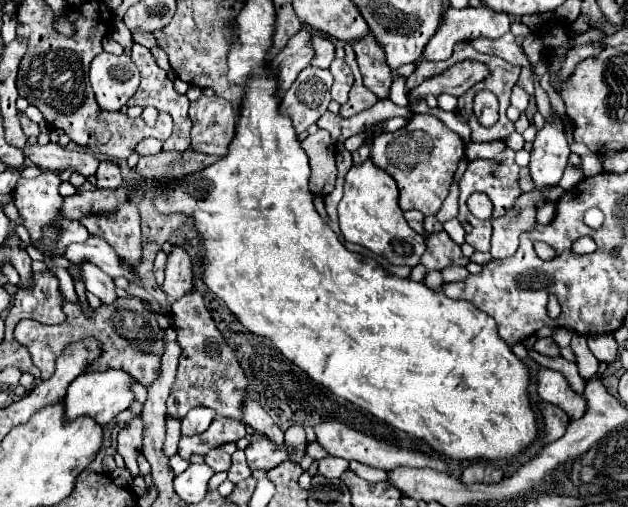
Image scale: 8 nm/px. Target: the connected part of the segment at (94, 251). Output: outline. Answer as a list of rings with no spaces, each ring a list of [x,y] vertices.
[[[89,237],[85,243],[69,245],[65,251],[65,257],[69,263],[75,263],[75,265],[93,263],[101,271],[111,275],[113,279],[115,277],[127,277],[131,283],[139,281],[137,273],[123,267],[123,263],[119,263],[119,257],[115,255],[115,251],[111,251],[111,247],[99,237]]]

